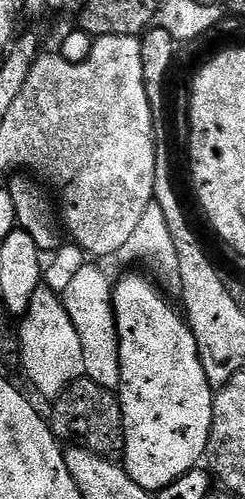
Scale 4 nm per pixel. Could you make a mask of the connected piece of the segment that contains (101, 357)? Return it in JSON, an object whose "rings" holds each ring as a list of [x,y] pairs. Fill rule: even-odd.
{"rings":[[[85,263],[73,276],[69,287],[60,292],[70,321],[81,338],[85,378],[94,381],[110,392],[119,390],[121,383],[121,353],[118,352],[118,333],[113,313],[111,278],[96,265]]]}

